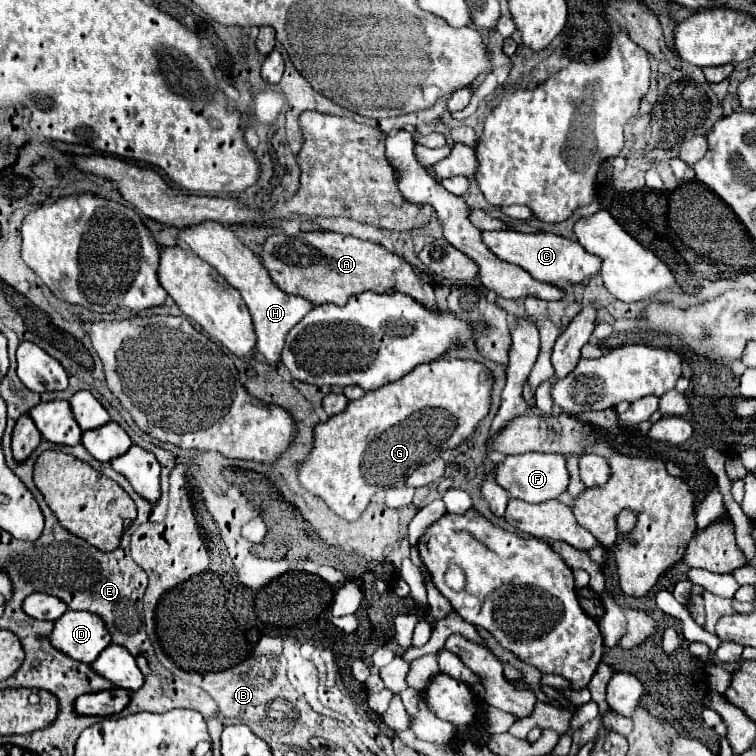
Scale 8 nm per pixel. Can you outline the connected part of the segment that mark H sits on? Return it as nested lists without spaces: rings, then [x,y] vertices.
[[[206,221],[200,225],[192,225],[184,229],[178,237],[180,243],[188,245],[198,257],[202,257],[206,263],[210,263],[234,289],[240,291],[244,303],[250,309],[252,321],[254,321],[254,331],[256,331],[256,351],[266,357],[268,363],[278,363],[280,361],[280,351],[284,347],[284,339],[288,331],[312,311],[314,303],[308,303],[308,299],[300,299],[298,295],[288,295],[268,279],[268,271],[264,271],[264,265],[260,259],[244,247],[232,231],[224,229],[220,223]]]

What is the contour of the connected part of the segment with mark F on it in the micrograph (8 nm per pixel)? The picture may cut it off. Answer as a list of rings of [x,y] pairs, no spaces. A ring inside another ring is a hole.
[[[524,453],[524,455],[506,457],[502,463],[498,463],[496,481],[514,499],[522,499],[526,503],[544,503],[548,499],[558,499],[560,493],[564,493],[568,489],[570,473],[566,469],[566,459],[562,455],[556,455],[556,453],[554,455],[548,455],[548,453]]]

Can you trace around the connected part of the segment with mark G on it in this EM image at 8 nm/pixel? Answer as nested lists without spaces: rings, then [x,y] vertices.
[[[438,359],[416,367],[416,371],[410,371],[404,379],[392,385],[368,391],[362,399],[350,401],[346,411],[314,427],[314,449],[298,473],[302,487],[312,495],[322,497],[338,517],[356,521],[380,489],[404,483],[416,467],[430,463],[440,451],[456,449],[468,435],[472,435],[478,423],[488,415],[492,387],[494,377],[488,373],[486,365],[478,361]]]

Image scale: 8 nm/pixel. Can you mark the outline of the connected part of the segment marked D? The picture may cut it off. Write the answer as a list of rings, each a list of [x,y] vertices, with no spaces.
[[[66,611],[50,637],[56,649],[82,663],[92,663],[112,641],[104,621],[90,611]]]

